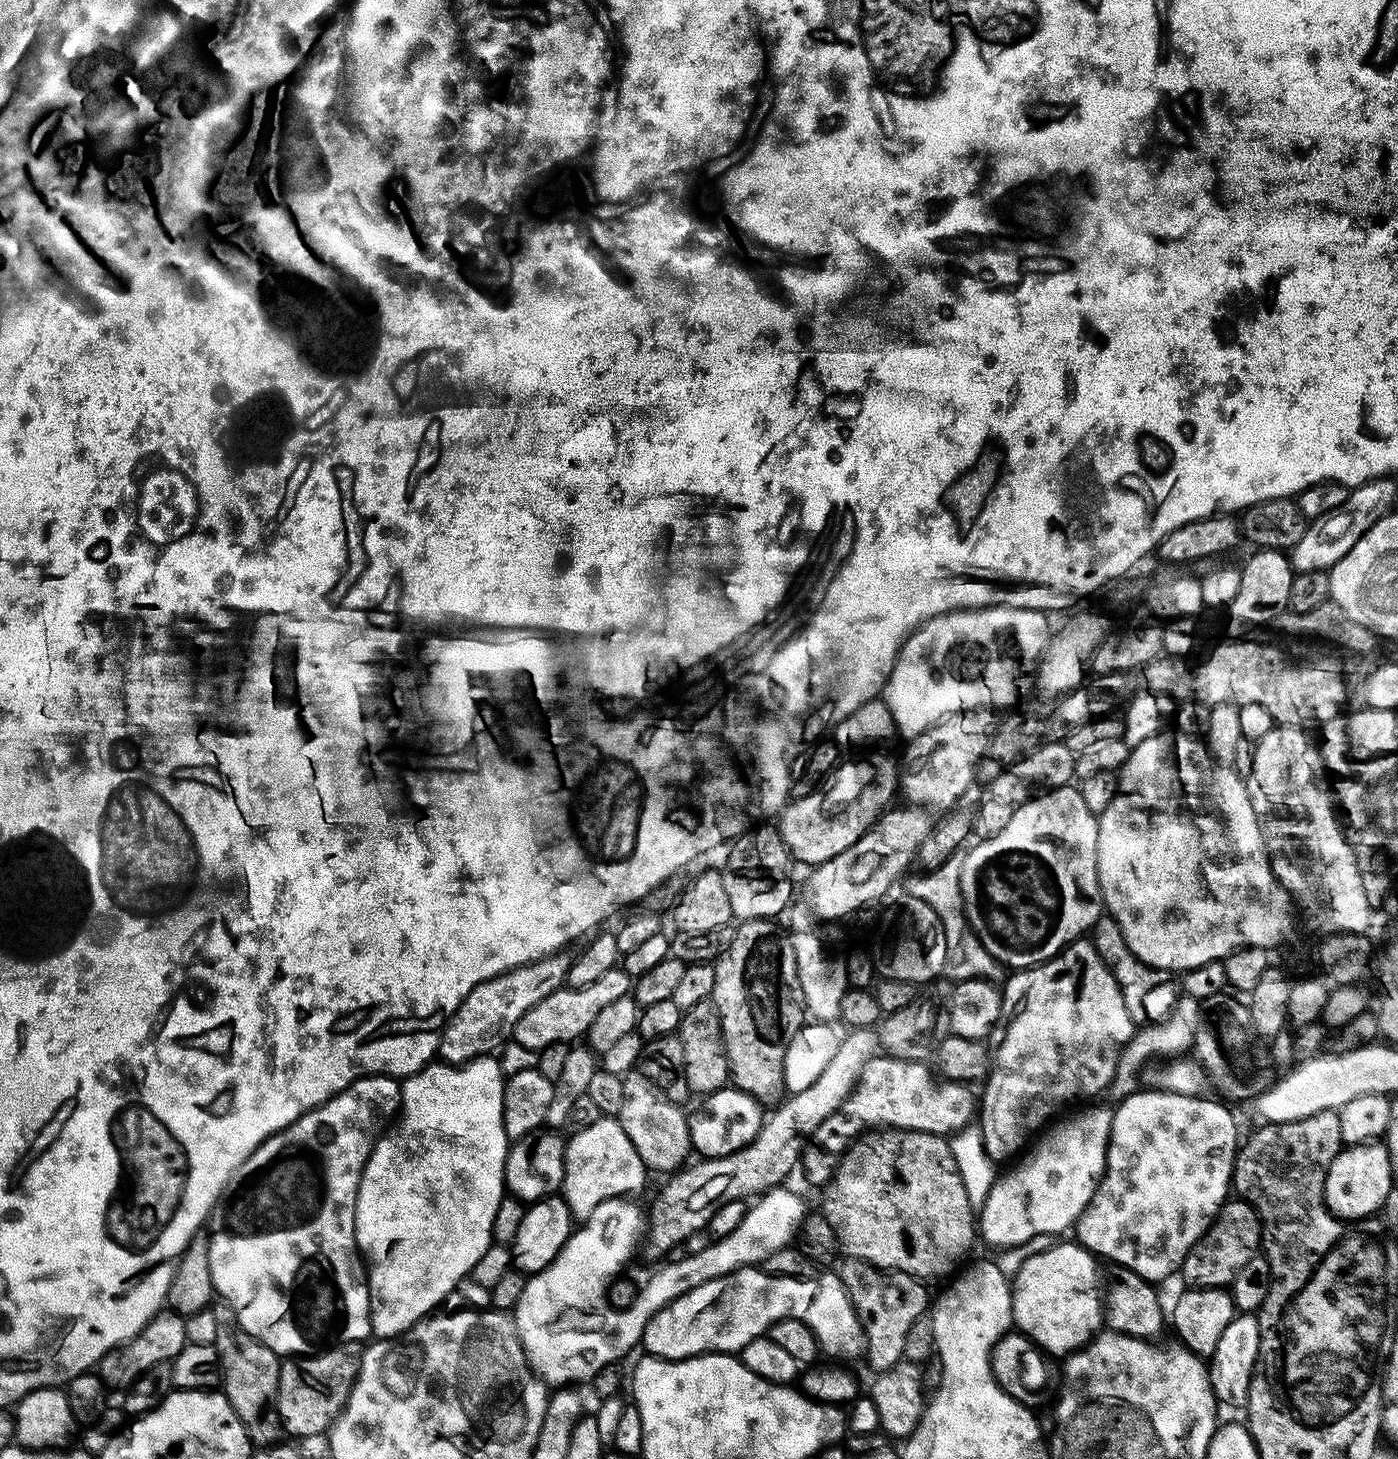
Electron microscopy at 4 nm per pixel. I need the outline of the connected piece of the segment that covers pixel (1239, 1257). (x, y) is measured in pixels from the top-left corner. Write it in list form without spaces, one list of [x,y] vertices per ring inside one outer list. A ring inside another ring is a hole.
[[[1236,1194],[1233,1200],[1225,1199],[1216,1208],[1207,1226],[1194,1238],[1192,1248],[1180,1267],[1179,1279],[1184,1279],[1183,1283],[1190,1288],[1228,1288],[1241,1273],[1242,1266],[1261,1251],[1265,1239],[1262,1210],[1243,1194]]]

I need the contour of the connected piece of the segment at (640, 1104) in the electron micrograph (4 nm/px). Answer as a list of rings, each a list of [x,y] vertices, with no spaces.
[[[641,1082],[628,1083],[618,1113],[618,1123],[622,1130],[626,1130],[626,1138],[634,1142],[634,1150],[638,1150],[640,1159],[651,1171],[653,1168],[657,1172],[657,1177],[673,1176],[692,1163],[694,1157],[684,1137],[680,1112],[647,1085]]]

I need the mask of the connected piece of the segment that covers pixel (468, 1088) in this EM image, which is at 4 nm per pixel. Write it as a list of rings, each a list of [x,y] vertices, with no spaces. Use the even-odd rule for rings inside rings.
[[[499,1051],[480,1052],[476,1056],[454,1057],[450,1054],[437,1054],[416,1069],[403,1081],[402,1096],[406,1103],[404,1108],[404,1132],[388,1132],[372,1145],[370,1154],[364,1163],[358,1186],[356,1199],[356,1234],[360,1238],[359,1251],[369,1267],[376,1266],[374,1272],[369,1271],[368,1291],[372,1294],[372,1336],[388,1340],[391,1336],[401,1336],[408,1328],[425,1319],[433,1310],[445,1303],[451,1291],[462,1283],[468,1271],[490,1252],[491,1218],[494,1206],[502,1199],[500,1191],[500,1164],[503,1162],[506,1137],[502,1126],[502,1086],[506,1075],[506,1067],[500,1061]]]

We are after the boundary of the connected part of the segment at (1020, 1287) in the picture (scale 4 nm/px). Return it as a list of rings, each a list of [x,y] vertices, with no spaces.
[[[1056,1242],[1044,1253],[1034,1254],[1022,1262],[1016,1275],[1011,1277],[1012,1289],[1012,1323],[1028,1339],[1033,1340],[1036,1347],[1053,1357],[1067,1357],[1081,1349],[1093,1336],[1101,1331],[1104,1324],[1104,1301],[1102,1299],[1102,1276],[1097,1257],[1087,1248],[1074,1246],[1071,1242]]]

